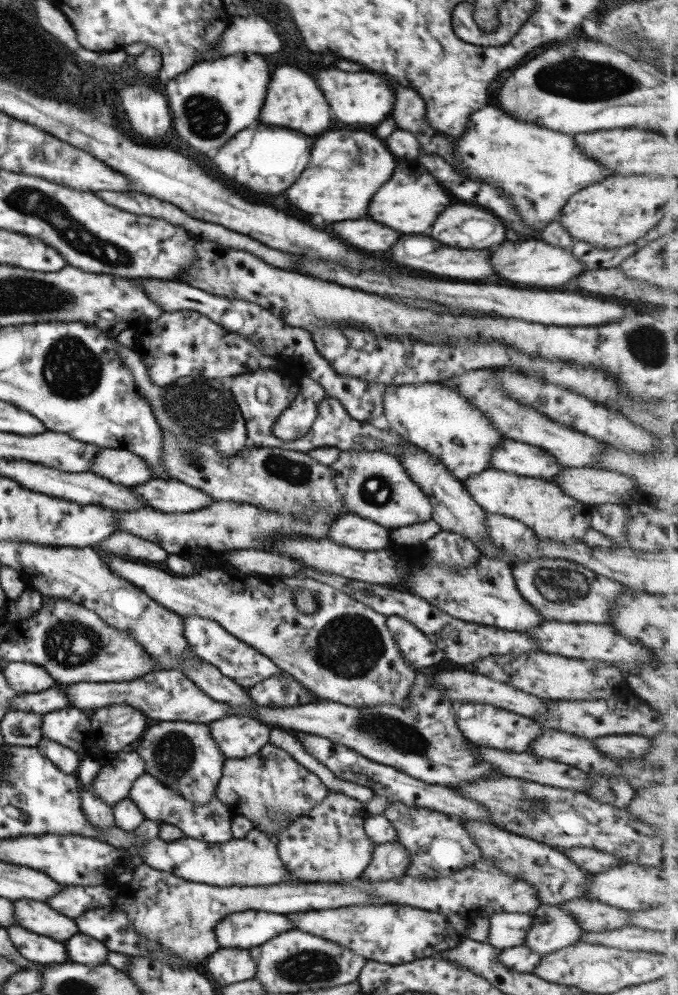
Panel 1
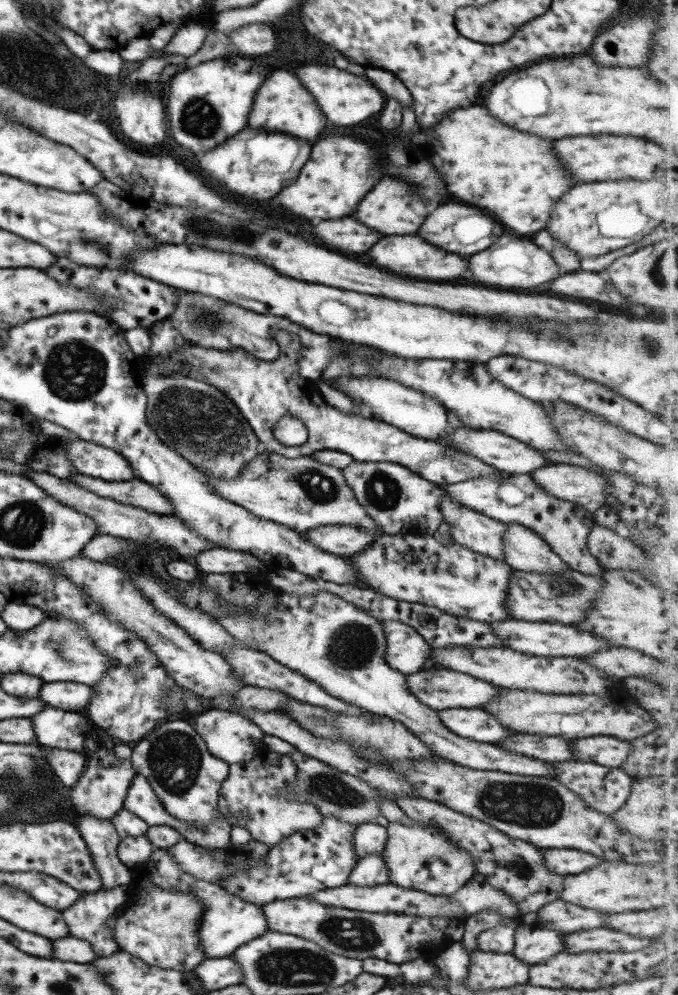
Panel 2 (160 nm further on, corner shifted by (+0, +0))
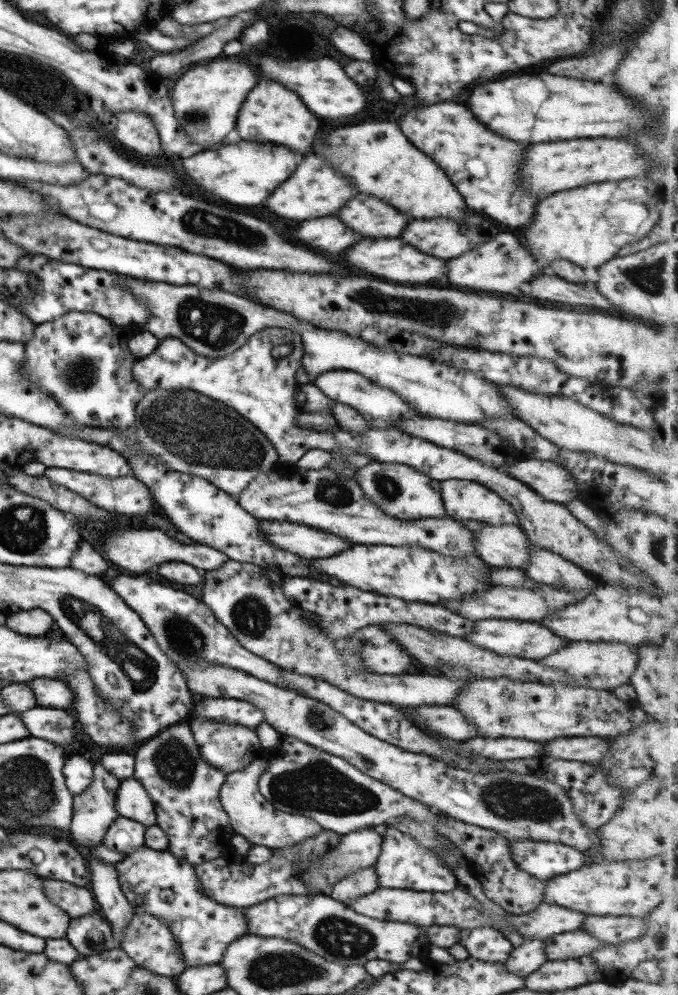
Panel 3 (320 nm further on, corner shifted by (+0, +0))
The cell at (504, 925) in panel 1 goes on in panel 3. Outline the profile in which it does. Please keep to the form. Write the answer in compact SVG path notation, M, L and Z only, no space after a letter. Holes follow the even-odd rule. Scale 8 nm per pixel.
M493 927L460 929L458 941L469 957L483 962L503 962L512 951L512 946L499 930Z

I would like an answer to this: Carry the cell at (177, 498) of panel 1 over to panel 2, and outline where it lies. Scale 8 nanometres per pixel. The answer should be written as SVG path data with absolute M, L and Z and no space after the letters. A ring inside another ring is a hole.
M73 474L67 480L79 484L81 488L97 494L103 498L111 498L115 502L134 506L147 512L159 515L171 515L172 506L170 502L150 483L139 479L128 481L104 481L99 478L89 478L81 474Z

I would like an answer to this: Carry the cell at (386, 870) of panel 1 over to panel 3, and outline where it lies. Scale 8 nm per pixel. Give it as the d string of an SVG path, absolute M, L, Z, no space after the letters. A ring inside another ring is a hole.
M371 866L362 868L349 876L343 877L328 892L328 896L335 901L349 904L357 896L373 892L378 887L375 871Z

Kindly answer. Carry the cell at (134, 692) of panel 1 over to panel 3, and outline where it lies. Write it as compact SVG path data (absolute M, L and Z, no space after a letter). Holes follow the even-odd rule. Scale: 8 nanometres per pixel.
M35 678L27 682L31 688L35 702L39 706L51 706L51 708L70 708L73 702L73 693L66 684L59 679Z

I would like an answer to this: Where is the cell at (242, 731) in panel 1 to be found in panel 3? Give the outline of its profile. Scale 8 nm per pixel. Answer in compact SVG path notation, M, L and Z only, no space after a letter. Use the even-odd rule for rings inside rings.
M189 717L187 725L190 727L192 737L198 746L201 758L207 765L217 768L225 775L243 770L249 763L263 756L264 748L257 738L256 731L240 724L229 724L228 722L211 722L200 718Z

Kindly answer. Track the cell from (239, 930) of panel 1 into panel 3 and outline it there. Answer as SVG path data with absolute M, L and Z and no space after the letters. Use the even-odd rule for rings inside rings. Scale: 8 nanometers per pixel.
M141 846L113 865L133 913L153 915L168 926L186 967L219 962L225 947L246 934L245 910L207 899L199 890L193 865L177 860L168 850Z

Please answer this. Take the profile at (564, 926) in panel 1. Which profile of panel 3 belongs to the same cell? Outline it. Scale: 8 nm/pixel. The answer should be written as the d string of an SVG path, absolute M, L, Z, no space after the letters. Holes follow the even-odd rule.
M523 937L523 943L513 948L509 956L502 962L504 969L525 978L545 962L543 944L542 939Z

